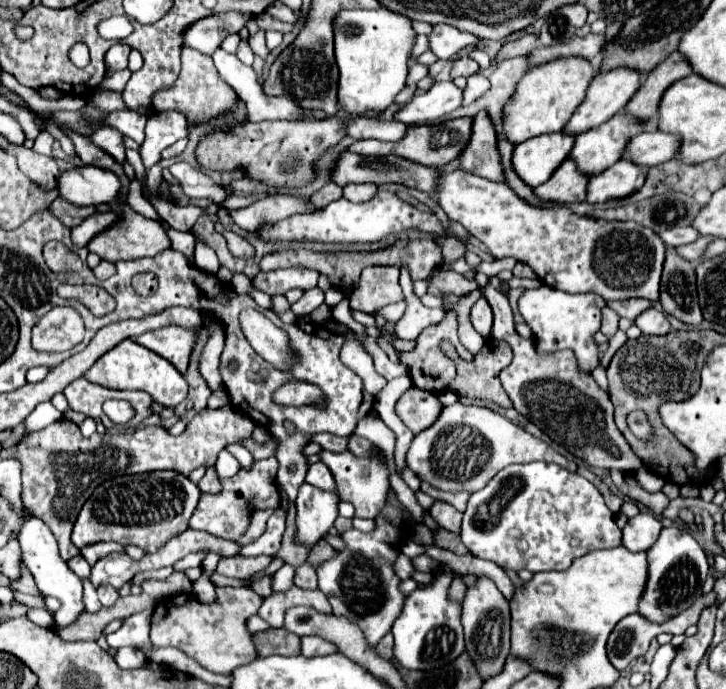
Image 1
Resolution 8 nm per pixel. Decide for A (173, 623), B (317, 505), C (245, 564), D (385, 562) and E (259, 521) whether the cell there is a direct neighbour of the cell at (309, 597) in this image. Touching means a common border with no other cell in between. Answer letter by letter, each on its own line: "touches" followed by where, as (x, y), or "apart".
A: touches (260, 605)
B: apart
C: apart
D: touches (327, 599)
E: apart

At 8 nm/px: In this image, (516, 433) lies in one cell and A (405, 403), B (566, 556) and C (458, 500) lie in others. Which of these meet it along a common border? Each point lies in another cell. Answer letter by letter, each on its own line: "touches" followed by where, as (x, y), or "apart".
A: touches (431, 424)
B: touches (525, 463)
C: touches (443, 489)

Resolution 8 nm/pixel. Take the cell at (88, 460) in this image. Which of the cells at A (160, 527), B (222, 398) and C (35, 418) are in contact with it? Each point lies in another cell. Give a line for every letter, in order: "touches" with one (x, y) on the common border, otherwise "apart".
A: touches (112, 478)
B: touches (218, 408)
C: touches (43, 428)

